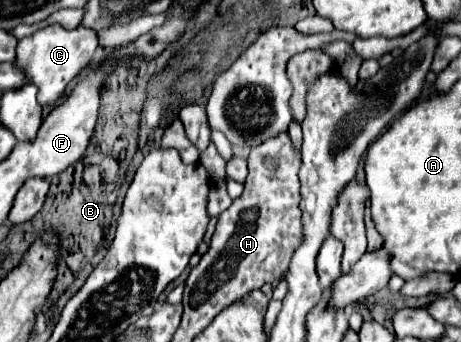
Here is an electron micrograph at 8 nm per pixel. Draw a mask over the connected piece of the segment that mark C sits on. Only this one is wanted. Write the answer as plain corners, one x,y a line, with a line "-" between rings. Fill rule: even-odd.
54,23
18,41
16,63
26,69
28,81
38,87
38,101
42,105
52,105
64,95
68,83
74,81
76,75
88,67
96,49
98,49
98,35
94,29
82,25
76,29
66,29
60,23

